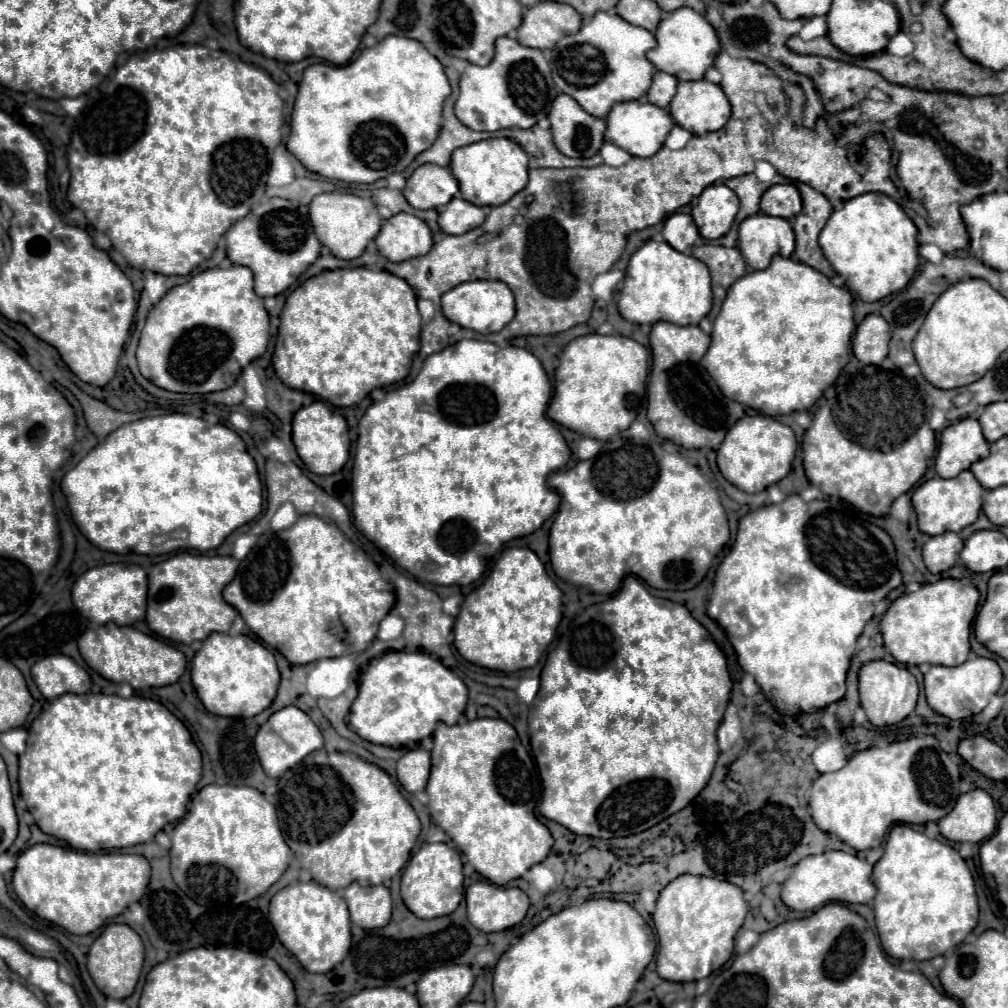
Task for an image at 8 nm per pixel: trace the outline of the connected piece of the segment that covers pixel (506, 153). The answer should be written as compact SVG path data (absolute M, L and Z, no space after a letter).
M488 138L456 148L450 170L460 184L462 198L476 206L502 206L528 184L528 156L510 138Z

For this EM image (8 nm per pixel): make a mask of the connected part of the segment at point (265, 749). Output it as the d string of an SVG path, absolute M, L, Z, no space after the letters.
M286 706L278 712L274 712L260 728L254 738L254 750L256 756L264 768L264 772L270 778L280 778L288 768L296 766L304 756L308 756L314 750L320 750L324 746L324 738L316 724L296 706Z

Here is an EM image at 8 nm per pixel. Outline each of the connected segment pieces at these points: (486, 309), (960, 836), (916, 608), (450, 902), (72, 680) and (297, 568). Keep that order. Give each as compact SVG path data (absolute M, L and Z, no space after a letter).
M492 280L464 282L460 286L454 286L442 296L442 312L450 322L460 324L462 328L470 328L480 334L492 334L500 332L500 328L504 328L512 320L514 296L504 282L492 282Z
M984 790L960 794L952 812L938 820L940 834L952 842L984 842L996 830L996 806Z
M942 578L934 584L924 584L918 592L896 598L880 622L880 632L882 632L886 650L902 664L914 664L914 666L918 664L944 664L944 666L962 664L970 652L970 628L976 616L978 598L980 594L968 578L960 578L960 580Z
M422 844L402 874L402 900L418 918L452 914L464 898L464 876L458 850L448 844Z
M46 656L32 666L32 678L44 698L54 700L62 694L86 694L92 686L88 672L68 656Z
M306 514L306 516L300 516L298 522L286 530L280 530L280 532L266 532L258 538L256 546L250 550L250 554L240 562L240 568L234 576L234 580L224 588L224 600L228 604L232 604L240 616L244 618L246 626L260 638L264 640L268 646L276 648L278 652L282 652L288 662L292 664L310 664L310 662L316 662L320 658L336 658L336 656L348 656L348 654L358 654L358 652L364 652L366 646L376 638L376 632L378 632L378 624L380 620L390 612L392 604L394 604L394 596L392 592L386 592L390 586L386 580L382 580L380 576L380 570L378 566L366 558L366 554L356 548L344 534L342 530L334 524L334 522L324 522L322 518L318 516L312 516L312 514Z

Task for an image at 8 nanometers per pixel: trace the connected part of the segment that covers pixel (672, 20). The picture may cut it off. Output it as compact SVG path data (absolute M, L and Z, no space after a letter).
M678 8L670 14L664 14L656 30L656 40L658 46L654 50L648 50L646 58L658 70L676 76L678 80L702 80L704 72L714 64L720 52L720 42L714 28L702 14L694 12L692 8Z

